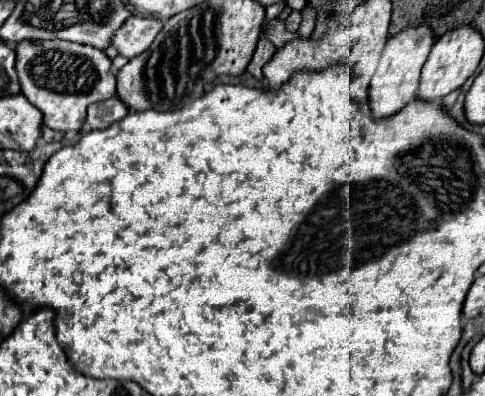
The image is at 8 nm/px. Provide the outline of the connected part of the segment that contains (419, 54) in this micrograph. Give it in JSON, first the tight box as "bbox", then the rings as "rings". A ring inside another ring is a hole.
{"bbox":[369,26,433,120],"rings":[[[419,26],[419,28],[407,28],[403,32],[399,32],[397,36],[389,38],[383,54],[381,54],[381,62],[377,72],[371,78],[371,86],[369,86],[369,108],[375,120],[383,120],[391,114],[397,114],[405,102],[411,102],[417,96],[417,86],[419,86],[419,74],[421,68],[427,60],[427,54],[433,46],[433,34],[427,26]]]}

